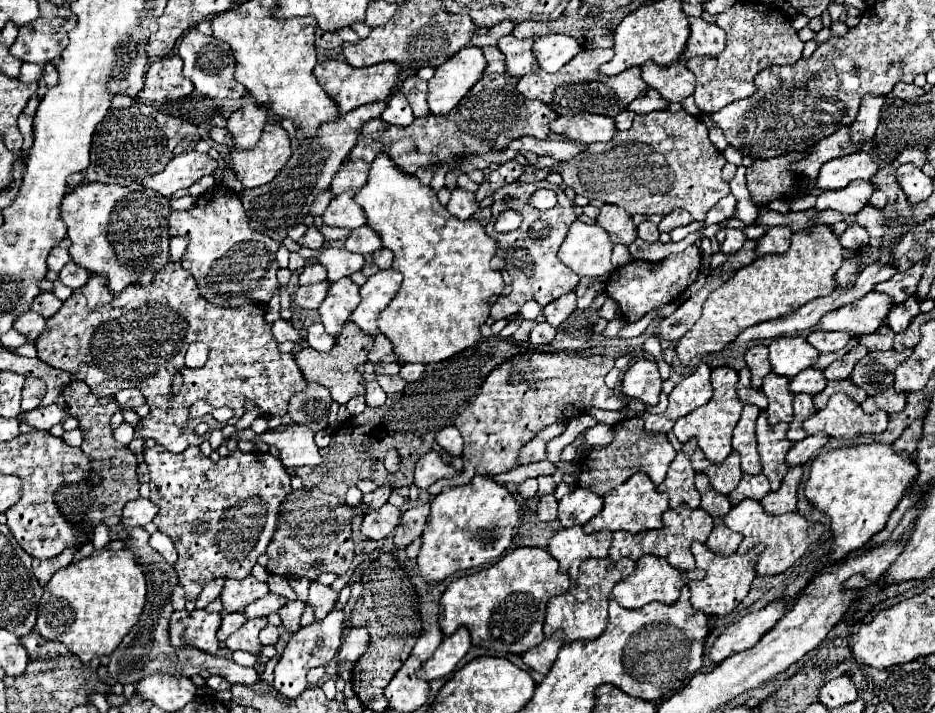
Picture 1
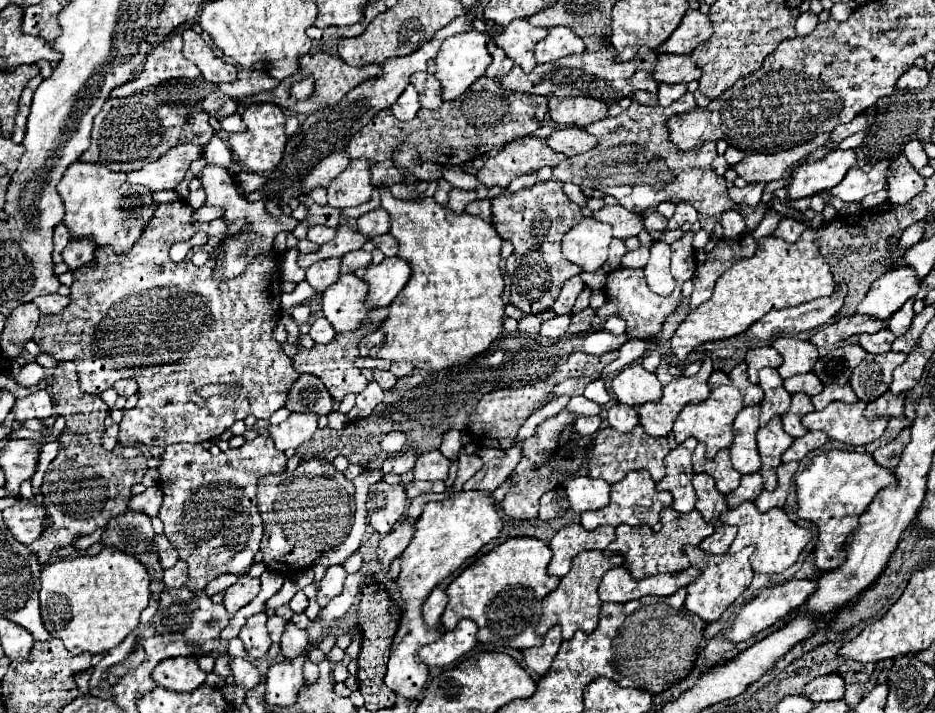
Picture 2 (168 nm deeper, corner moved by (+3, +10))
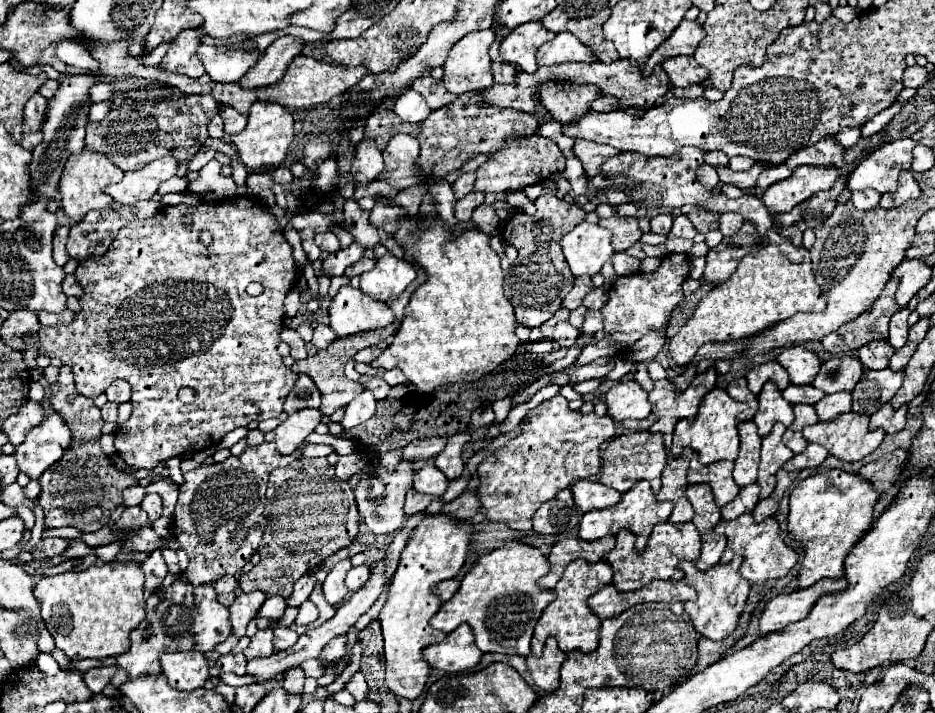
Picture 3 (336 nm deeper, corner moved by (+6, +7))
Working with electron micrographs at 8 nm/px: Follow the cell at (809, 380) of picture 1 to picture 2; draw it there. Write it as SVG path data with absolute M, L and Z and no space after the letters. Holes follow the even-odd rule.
M809 371L809 373L801 373L801 375L787 377L787 379L783 381L783 387L785 387L789 393L799 393L799 391L803 391L803 393L807 393L809 397L813 397L813 395L817 395L817 393L823 389L823 383L819 381L819 377L817 377L813 371Z

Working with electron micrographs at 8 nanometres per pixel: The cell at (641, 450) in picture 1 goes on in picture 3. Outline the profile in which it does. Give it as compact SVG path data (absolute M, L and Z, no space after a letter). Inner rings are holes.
M654 432L622 434L612 438L612 442L608 442L606 450L602 452L602 468L600 468L598 480L604 486L610 486L618 492L628 492L636 482L648 480L652 484L652 492L658 494L660 476L662 476L662 470L666 468L666 462L668 458L666 458L662 434L654 434Z

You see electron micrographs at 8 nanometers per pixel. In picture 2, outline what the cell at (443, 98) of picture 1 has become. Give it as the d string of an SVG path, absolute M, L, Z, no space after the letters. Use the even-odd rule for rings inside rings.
M477 31L459 33L459 35L453 35L447 41L443 41L441 51L435 57L435 65L437 65L435 77L441 83L443 101L459 97L471 83L475 83L481 75L485 75L485 69L491 63L491 55L487 51L487 41L489 41L489 33L477 33Z

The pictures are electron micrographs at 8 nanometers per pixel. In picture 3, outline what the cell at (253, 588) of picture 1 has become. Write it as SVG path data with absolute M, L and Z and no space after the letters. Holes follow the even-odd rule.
M260 590L250 592L250 594L240 594L234 600L234 604L230 606L230 622L232 622L232 630L238 638L244 636L248 622L258 616L258 610L264 604L264 600L266 600L266 596Z

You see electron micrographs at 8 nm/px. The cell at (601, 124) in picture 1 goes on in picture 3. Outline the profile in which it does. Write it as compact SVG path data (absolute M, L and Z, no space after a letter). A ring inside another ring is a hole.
M546 82L540 86L542 104L552 112L560 124L576 122L590 108L588 104L600 96L594 84L570 84L570 82Z

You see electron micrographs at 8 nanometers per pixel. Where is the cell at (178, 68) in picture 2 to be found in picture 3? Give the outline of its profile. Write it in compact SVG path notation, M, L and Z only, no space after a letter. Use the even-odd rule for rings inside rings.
M202 28L184 30L172 42L168 54L160 62L160 68L170 70L170 72L178 72L178 74L186 74L190 78L200 78L206 72L202 68L202 60L196 54L198 46L202 44L202 40L200 40L202 36L204 36Z

